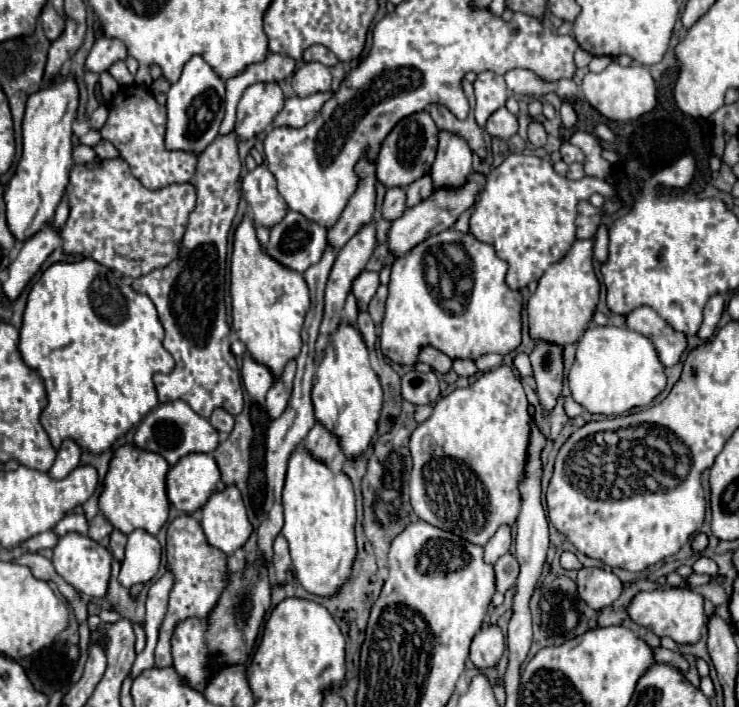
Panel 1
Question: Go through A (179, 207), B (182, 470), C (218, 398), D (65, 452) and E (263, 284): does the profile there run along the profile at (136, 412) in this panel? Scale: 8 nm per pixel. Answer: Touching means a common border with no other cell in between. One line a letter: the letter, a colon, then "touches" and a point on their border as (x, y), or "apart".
A: touches (106, 266)
B: apart
C: touches (162, 341)
D: touches (71, 439)
E: apart

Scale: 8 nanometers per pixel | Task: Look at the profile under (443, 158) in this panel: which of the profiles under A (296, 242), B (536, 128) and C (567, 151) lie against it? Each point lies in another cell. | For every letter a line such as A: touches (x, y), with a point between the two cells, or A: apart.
A: apart
B: apart
C: apart

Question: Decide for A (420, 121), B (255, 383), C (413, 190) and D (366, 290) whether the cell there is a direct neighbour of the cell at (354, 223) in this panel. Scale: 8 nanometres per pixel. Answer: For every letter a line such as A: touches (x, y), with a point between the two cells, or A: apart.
A: touches (375, 172)
B: apart
C: apart
D: apart

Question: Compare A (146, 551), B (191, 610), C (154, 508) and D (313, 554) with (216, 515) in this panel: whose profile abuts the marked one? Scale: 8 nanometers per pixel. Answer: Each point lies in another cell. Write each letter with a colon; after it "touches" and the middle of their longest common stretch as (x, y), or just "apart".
A: apart
B: touches (207, 539)
C: apart
D: apart

